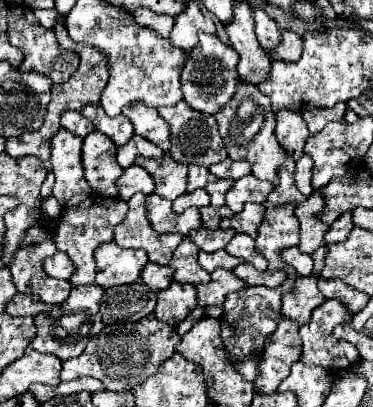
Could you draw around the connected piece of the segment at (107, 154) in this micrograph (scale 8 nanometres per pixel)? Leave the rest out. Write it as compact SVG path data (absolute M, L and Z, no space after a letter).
M95 130L83 140L83 166L89 186L101 196L115 198L119 194L115 180L123 174L123 168L115 160L117 146L109 136Z

